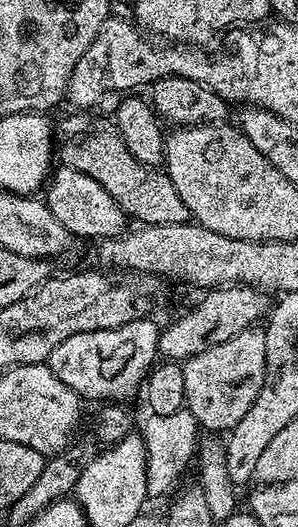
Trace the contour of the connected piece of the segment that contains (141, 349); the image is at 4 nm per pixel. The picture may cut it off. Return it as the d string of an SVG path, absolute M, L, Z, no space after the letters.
M153 319L134 320L112 330L96 330L84 334L72 334L56 350L52 350L48 367L79 397L91 396L98 402L122 402L125 396L139 391L145 381L156 357L159 355L158 338L159 325L153 324Z

